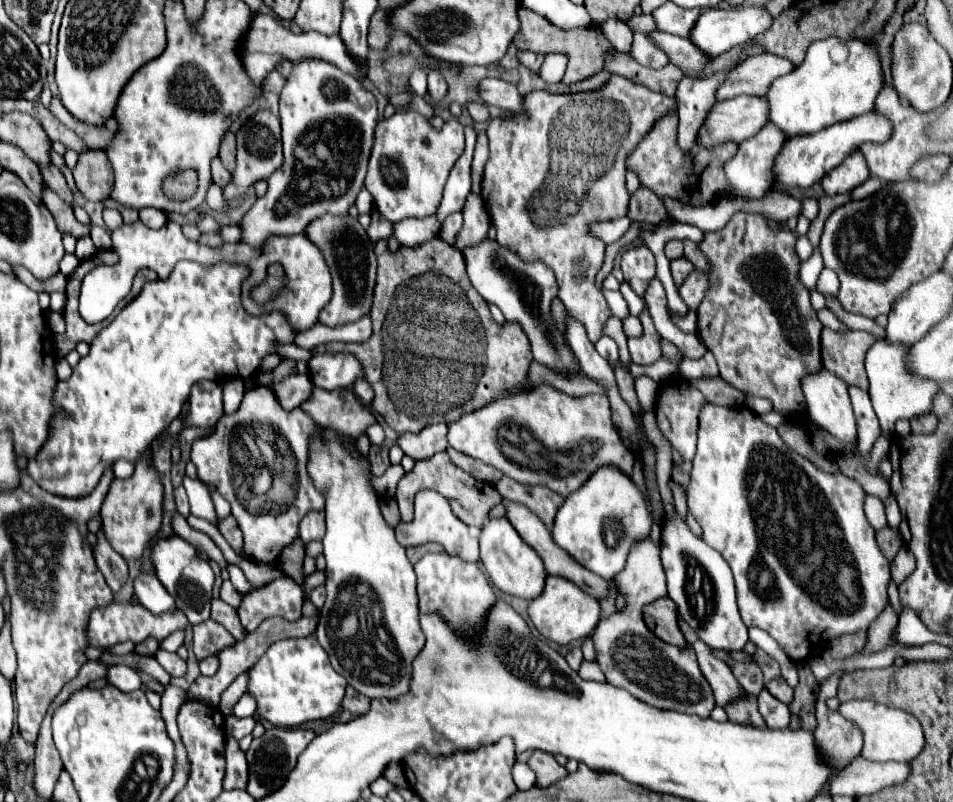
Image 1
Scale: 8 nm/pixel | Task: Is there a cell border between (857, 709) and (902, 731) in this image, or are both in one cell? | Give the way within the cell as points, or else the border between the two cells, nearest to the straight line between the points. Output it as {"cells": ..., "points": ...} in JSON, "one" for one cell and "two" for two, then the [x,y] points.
{"cells":"one","points":[[878,722]]}

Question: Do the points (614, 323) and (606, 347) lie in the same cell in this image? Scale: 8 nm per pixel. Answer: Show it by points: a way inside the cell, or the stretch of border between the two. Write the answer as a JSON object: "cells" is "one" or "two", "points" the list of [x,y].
{"cells":"two","points":[[602,335],[611,337],[617,343],[618,359]]}

